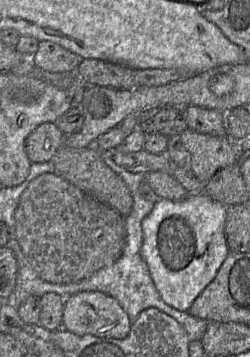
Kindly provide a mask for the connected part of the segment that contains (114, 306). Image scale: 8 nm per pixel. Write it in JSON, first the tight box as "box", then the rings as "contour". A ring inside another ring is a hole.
{"box":[62,291,130,339],"contour":[[[82,291],[65,297],[62,328],[76,335],[123,339],[130,332],[127,313],[112,296]]]}

